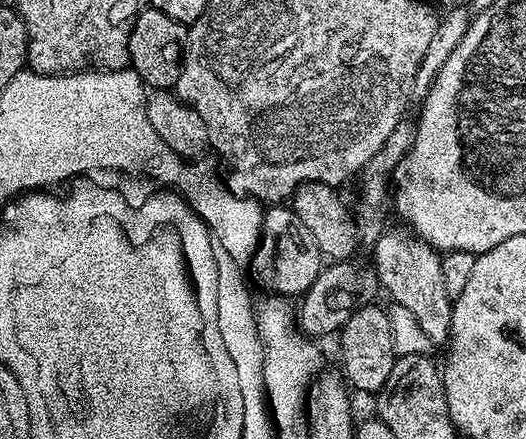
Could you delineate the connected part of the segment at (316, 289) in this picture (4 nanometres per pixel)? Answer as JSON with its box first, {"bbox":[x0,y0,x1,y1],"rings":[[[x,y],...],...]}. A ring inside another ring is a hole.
{"bbox":[298,264,381,340],"rings":[[[332,264],[321,269],[320,275],[310,284],[310,288],[298,302],[298,325],[305,335],[320,340],[323,334],[335,335],[358,312],[358,308],[371,306],[377,301],[376,290],[381,289],[376,278],[375,269],[371,265],[348,266],[352,264]]]}

